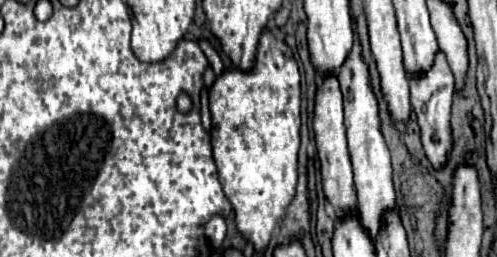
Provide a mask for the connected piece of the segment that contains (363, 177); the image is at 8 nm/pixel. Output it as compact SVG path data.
M357 40L353 44L353 50L351 50L347 62L339 70L337 80L341 84L341 92L343 92L343 100L345 100L345 128L347 128L349 154L351 154L351 162L353 162L361 224L365 224L365 228L369 228L369 236L373 236L373 240L375 240L377 232L381 232L381 212L385 212L385 208L397 208L397 206L395 206L395 190L393 190L393 182L391 182L389 150L387 150L387 144L379 130L379 108L377 108L377 100L373 96L373 90L369 86L369 70L361 58L361 46Z

